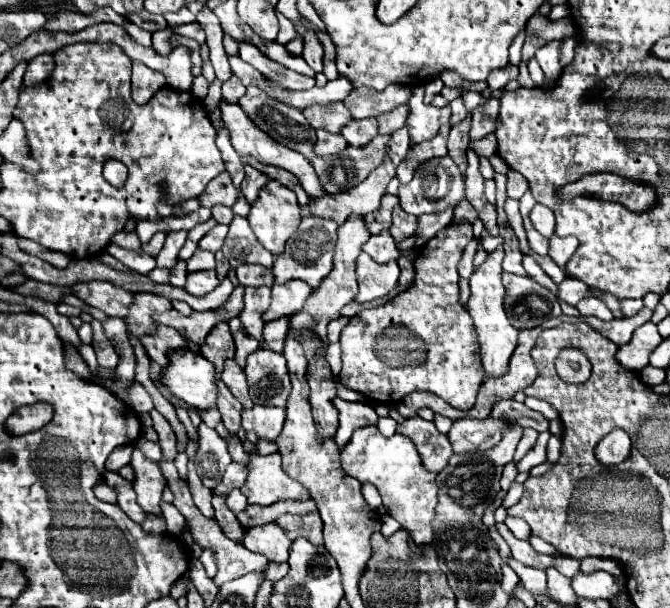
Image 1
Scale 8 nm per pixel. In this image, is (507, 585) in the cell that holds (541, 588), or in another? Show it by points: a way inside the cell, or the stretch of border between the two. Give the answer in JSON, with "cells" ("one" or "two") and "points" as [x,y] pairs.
{"cells":"two","points":[[506,564],[519,575],[520,583]]}

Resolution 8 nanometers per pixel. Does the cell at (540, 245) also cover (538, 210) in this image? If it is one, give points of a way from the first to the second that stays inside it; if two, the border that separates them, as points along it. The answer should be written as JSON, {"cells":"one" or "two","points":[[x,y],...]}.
{"cells":"two","points":[[529,218],[532,221],[532,225],[535,227],[535,229],[537,229],[537,231],[539,231],[539,233],[541,233],[543,237],[549,239]]}

